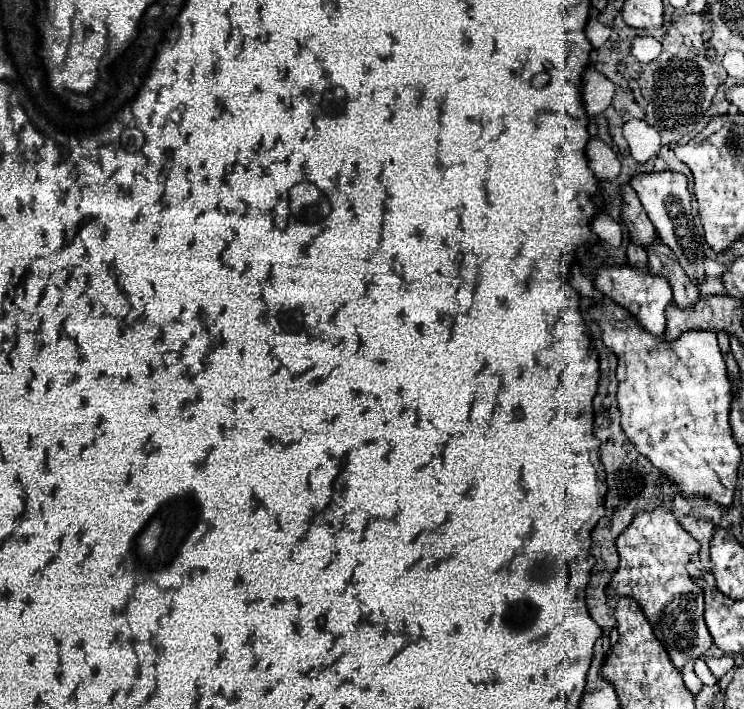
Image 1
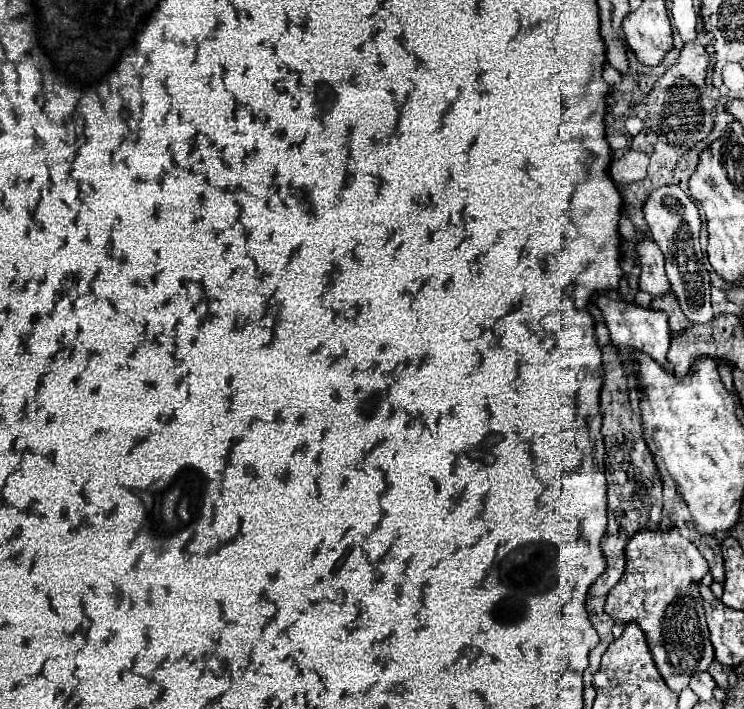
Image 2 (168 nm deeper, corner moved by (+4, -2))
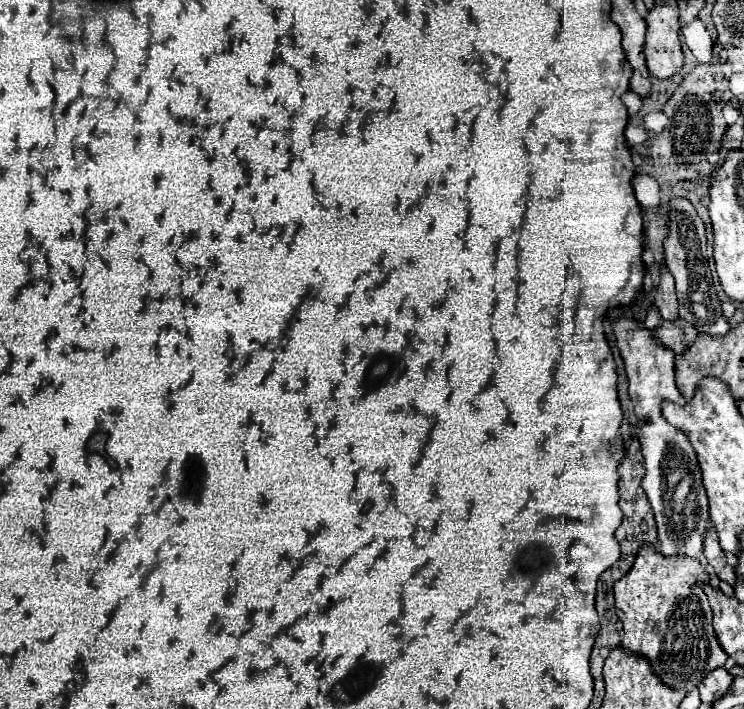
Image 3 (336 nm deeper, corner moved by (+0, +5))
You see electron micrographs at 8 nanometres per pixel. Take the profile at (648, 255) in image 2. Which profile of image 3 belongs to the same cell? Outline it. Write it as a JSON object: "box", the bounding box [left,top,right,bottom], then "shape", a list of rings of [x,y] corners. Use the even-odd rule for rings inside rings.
{"box":[654,266,678,320],"shape":[[[660,266],[660,284],[656,288],[654,304],[658,306],[664,320],[672,320],[678,316],[678,302],[674,292],[674,278],[666,266]]]}

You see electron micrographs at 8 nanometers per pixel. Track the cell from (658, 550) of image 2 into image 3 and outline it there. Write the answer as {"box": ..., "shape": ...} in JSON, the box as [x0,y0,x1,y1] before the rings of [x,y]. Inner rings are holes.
{"box":[614,544,728,692],"shape":[[[652,544],[640,546],[630,572],[614,584],[616,614],[624,624],[624,650],[648,658],[660,680],[682,692],[696,688],[708,672],[724,666],[728,658],[712,628],[704,584],[708,584],[708,574],[700,560],[668,558]]]}

